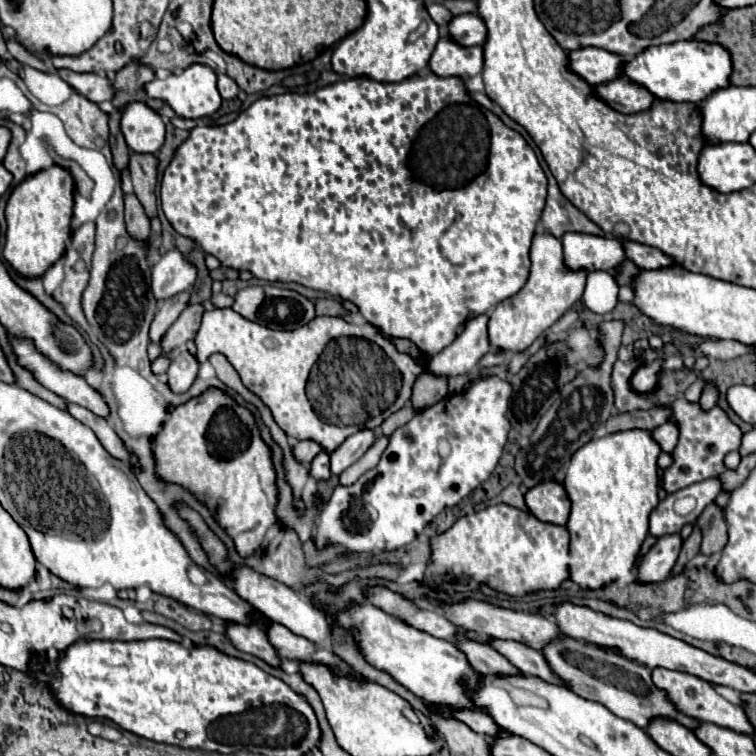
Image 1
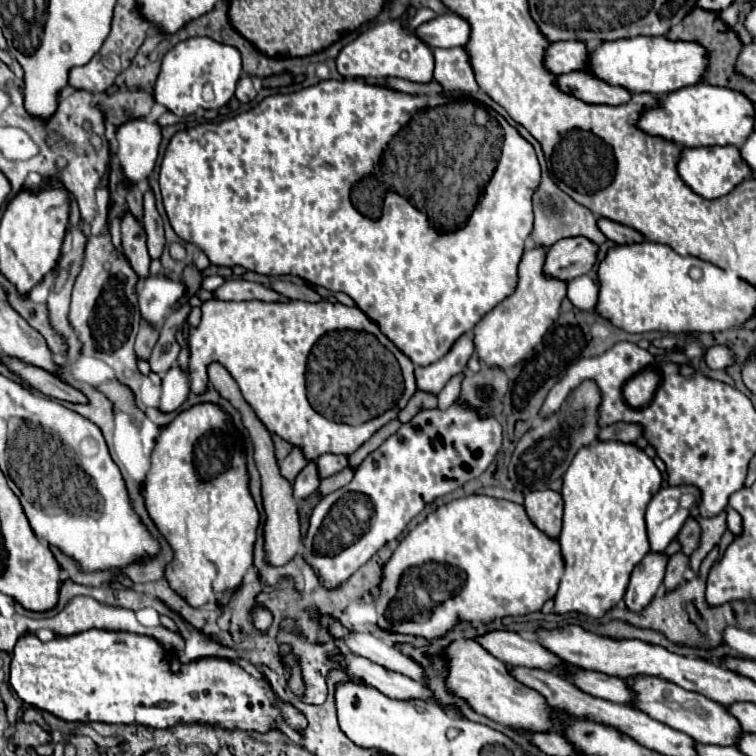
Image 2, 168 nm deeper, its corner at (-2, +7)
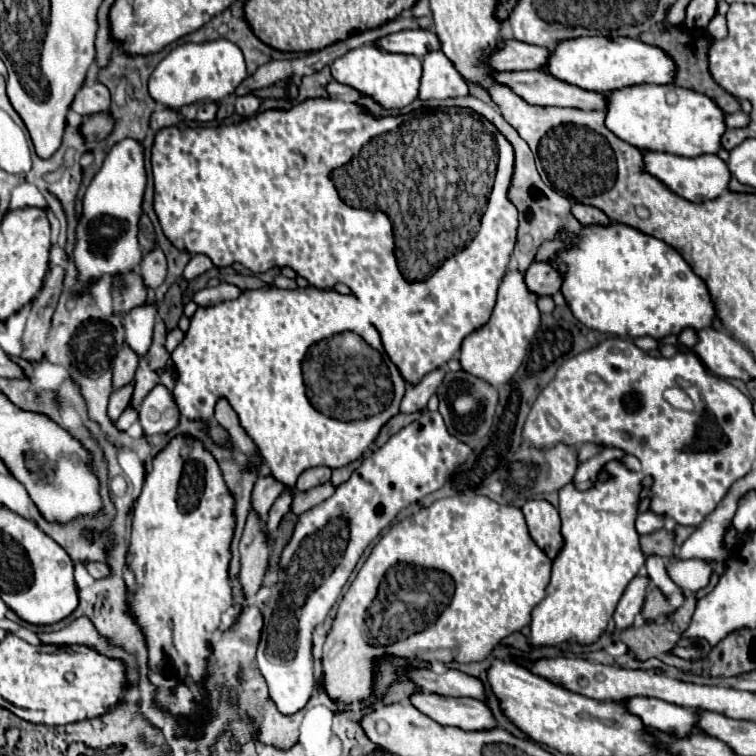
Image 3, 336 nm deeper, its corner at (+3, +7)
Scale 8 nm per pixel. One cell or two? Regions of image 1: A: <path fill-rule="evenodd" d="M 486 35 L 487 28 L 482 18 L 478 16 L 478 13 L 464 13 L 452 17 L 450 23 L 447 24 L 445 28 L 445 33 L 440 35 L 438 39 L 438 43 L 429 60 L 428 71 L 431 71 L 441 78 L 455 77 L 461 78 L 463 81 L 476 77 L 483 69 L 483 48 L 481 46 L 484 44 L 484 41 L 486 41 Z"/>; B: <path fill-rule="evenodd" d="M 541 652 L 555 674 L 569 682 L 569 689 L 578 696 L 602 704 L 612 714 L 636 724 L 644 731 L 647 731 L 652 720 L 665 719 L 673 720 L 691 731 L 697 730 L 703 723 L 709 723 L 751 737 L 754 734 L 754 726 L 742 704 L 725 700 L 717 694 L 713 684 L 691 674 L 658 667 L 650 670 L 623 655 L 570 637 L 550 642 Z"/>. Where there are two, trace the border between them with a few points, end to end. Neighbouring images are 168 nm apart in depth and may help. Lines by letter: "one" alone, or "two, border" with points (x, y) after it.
A: two, border (445, 32), (451, 39), (454, 39), (461, 45), (480, 46)
B: two, border (653, 670), (651, 672), (653, 683), (661, 688), (681, 711), (695, 716), (703, 722)

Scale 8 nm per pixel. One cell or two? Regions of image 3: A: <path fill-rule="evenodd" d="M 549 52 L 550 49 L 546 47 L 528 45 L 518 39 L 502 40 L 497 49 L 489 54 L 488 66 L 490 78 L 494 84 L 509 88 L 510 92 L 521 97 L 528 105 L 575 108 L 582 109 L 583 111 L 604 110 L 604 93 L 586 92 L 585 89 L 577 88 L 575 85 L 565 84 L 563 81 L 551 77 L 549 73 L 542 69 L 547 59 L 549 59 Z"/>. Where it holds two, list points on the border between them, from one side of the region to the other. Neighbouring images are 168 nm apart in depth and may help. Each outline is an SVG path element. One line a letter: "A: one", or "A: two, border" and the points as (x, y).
A: two, border (541, 69), (515, 70), (490, 70)

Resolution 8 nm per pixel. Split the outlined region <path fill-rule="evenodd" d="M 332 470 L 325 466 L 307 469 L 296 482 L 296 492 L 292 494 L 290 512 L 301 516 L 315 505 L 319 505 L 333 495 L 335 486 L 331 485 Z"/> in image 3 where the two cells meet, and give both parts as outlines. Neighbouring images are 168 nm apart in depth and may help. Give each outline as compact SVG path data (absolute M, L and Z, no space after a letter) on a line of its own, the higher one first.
M325 466L307 469L301 473L296 482L296 491L308 491L314 489L318 485L323 485L330 482L332 470Z
M330 482L323 485L318 485L314 489L309 489L308 491L296 491L292 494L292 503L290 507L290 512L294 515L301 516L305 511L309 511L315 505L319 505L333 495L335 491L335 486L331 485Z

